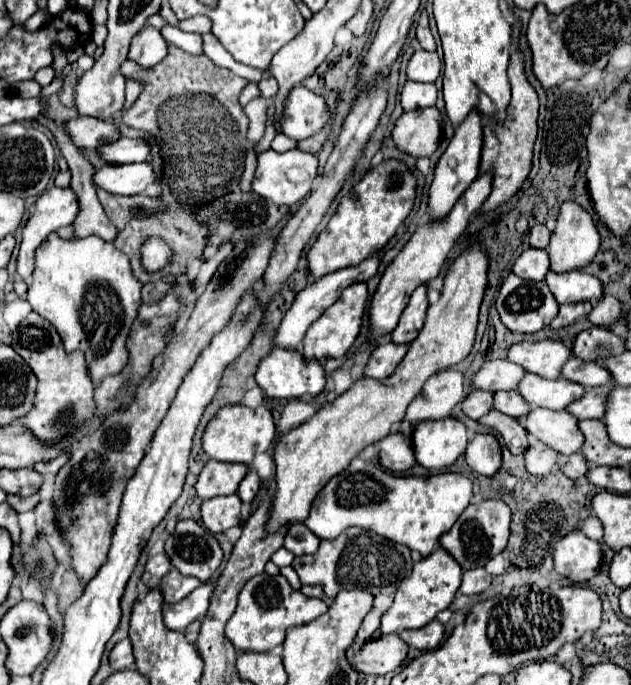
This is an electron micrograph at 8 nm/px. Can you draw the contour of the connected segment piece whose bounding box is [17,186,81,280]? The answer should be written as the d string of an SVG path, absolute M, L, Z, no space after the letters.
M53 186L51 190L45 190L37 204L33 206L31 210L31 216L23 228L23 242L21 242L21 248L19 248L19 256L17 256L17 274L21 278L29 278L33 274L33 268L35 268L35 250L37 246L53 232L53 230L59 230L63 226L69 226L73 224L73 220L77 218L77 212L79 212L79 204L77 204L77 194L65 186L65 188L59 188L59 186Z

